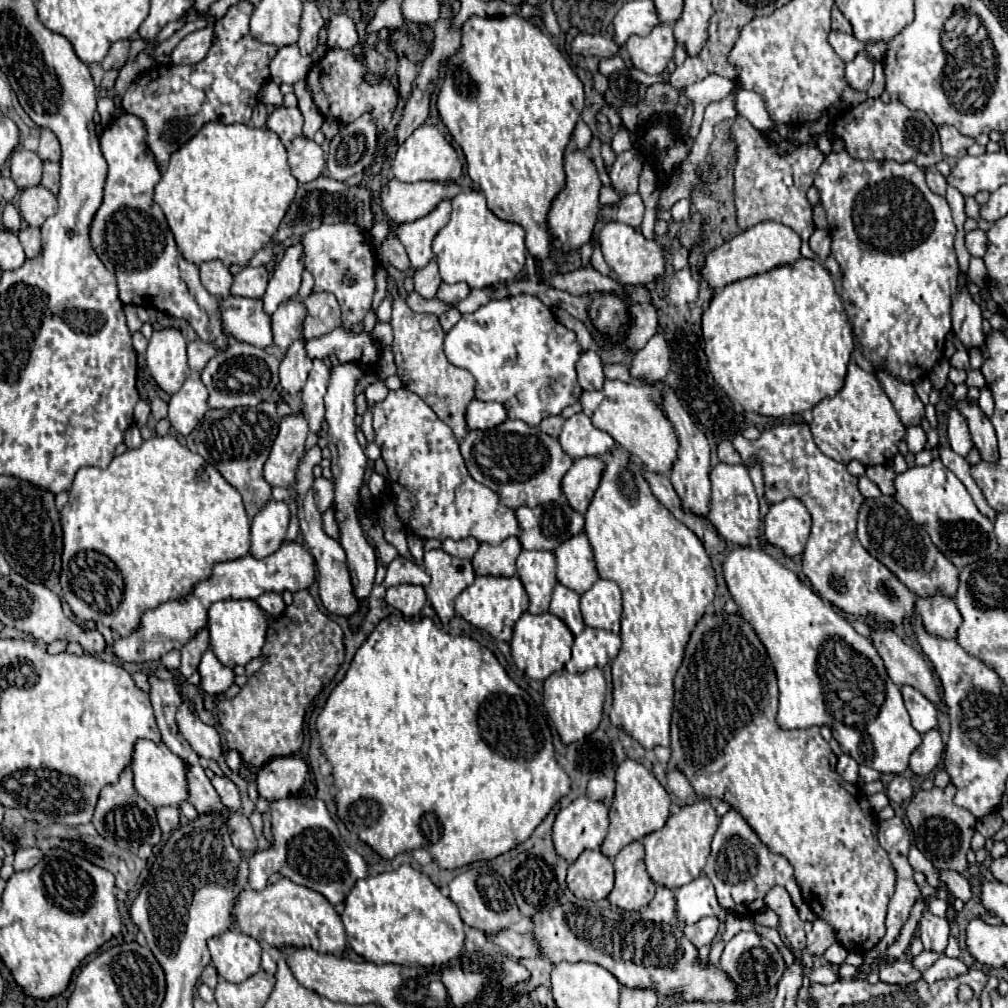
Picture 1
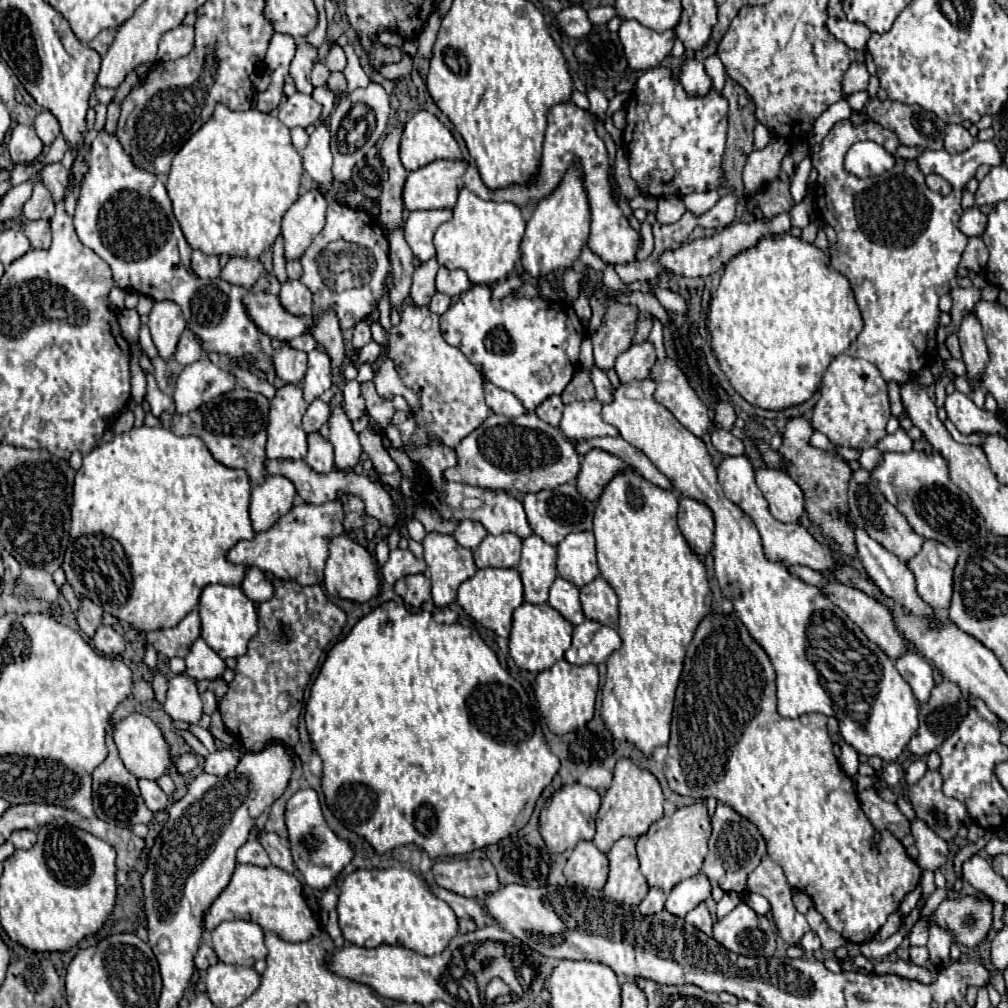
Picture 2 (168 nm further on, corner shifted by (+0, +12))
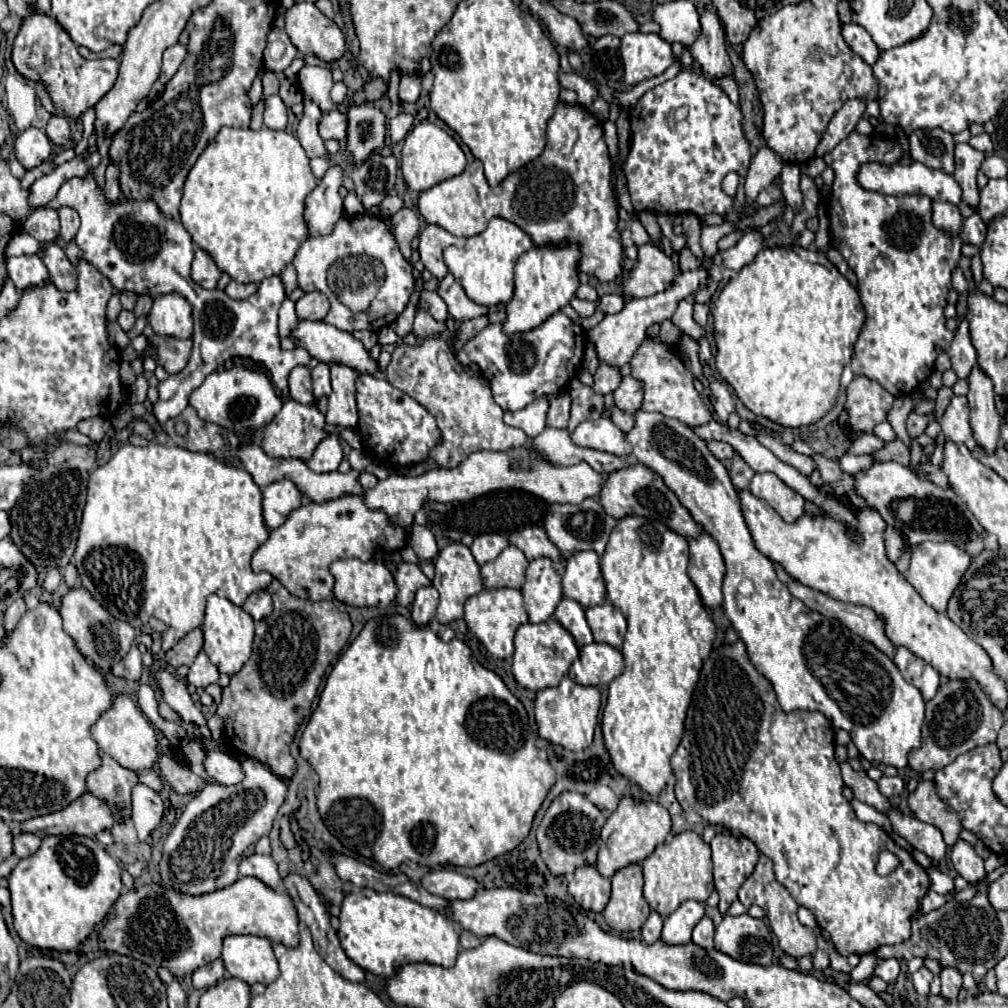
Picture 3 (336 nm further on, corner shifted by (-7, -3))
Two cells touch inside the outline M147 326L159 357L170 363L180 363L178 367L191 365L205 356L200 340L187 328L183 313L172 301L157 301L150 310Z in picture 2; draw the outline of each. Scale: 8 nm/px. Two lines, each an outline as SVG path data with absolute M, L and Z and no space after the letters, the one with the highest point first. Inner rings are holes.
M157 301L150 310L147 326L159 357L170 363L182 333L187 328L183 313L172 301Z
M186 328L179 339L172 361L178 361L180 363L178 367L183 367L185 365L191 365L191 363L198 361L198 359L205 355L204 349L200 345L200 340L194 336L190 328Z

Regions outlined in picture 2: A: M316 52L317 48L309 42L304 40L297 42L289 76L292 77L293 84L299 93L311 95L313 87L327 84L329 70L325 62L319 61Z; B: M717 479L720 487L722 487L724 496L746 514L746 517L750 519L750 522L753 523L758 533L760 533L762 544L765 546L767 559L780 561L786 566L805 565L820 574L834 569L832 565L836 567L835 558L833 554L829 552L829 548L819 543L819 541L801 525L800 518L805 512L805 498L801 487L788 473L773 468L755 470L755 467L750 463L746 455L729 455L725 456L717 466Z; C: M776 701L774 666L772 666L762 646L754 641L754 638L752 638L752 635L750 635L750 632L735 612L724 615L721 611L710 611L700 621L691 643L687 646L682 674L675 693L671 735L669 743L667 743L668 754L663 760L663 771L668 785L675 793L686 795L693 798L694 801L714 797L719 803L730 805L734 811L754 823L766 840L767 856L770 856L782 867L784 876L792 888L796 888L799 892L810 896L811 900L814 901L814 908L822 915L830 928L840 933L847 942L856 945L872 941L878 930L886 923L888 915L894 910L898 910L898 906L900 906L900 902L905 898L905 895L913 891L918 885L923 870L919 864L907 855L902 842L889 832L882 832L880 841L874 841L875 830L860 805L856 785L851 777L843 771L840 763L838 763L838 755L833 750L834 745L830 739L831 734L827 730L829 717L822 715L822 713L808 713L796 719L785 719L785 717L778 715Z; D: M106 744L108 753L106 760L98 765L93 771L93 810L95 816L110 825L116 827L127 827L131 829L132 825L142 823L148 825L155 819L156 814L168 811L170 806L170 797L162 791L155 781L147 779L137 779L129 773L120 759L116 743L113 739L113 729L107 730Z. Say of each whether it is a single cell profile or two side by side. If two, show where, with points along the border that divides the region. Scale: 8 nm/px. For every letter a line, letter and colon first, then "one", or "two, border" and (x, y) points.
A: two, border (319, 61), (313, 65), (310, 74), (310, 82), (313, 86)
B: two, border (756, 470), (755, 482), (765, 499), (769, 511), (782, 523), (799, 522)
C: one
D: two, border (139, 780), (137, 782), (139, 792), (145, 805), (155, 815)

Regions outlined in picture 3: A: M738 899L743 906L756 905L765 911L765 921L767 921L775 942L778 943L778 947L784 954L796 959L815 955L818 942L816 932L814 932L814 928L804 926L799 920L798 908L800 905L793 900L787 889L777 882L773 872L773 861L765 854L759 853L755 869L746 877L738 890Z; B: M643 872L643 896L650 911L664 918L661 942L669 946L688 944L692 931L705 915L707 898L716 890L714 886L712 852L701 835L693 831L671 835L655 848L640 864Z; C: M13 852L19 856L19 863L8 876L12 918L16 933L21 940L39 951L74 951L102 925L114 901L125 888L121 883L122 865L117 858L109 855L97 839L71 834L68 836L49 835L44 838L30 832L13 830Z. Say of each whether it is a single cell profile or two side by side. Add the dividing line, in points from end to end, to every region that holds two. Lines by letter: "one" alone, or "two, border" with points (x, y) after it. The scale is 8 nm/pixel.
A: one
B: two, border (703, 905), (699, 901), (689, 899), (681, 903), (664, 918)
C: two, border (42, 839), (39, 847), (32, 854), (20, 859)

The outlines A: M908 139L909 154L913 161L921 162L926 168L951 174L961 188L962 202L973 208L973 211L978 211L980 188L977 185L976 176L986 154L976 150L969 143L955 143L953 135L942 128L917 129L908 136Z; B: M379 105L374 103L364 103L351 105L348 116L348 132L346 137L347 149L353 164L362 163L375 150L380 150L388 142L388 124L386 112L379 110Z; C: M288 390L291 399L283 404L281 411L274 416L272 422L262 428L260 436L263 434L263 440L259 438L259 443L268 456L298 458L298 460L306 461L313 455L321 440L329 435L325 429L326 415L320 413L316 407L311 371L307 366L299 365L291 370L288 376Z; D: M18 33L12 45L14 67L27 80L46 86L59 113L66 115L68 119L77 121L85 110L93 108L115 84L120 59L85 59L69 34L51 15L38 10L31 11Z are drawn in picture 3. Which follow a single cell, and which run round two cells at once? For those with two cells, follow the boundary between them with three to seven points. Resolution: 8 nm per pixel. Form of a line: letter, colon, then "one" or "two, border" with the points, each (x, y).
A: two, border (956, 143), (953, 146), (954, 170), (952, 175)
B: one
C: two, border (291, 399), (300, 403), (314, 403)
D: one

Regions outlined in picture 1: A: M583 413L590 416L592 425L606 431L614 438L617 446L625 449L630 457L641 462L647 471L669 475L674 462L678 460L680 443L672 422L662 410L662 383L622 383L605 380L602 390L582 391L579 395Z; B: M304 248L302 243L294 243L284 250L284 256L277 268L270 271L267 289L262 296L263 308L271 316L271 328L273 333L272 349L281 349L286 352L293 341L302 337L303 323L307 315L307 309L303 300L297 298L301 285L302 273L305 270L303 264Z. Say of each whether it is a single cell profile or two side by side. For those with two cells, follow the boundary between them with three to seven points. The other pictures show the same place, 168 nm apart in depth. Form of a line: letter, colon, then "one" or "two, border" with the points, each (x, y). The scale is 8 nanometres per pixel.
A: one
B: two, border (296, 298), (293, 297), (281, 303), (272, 315)

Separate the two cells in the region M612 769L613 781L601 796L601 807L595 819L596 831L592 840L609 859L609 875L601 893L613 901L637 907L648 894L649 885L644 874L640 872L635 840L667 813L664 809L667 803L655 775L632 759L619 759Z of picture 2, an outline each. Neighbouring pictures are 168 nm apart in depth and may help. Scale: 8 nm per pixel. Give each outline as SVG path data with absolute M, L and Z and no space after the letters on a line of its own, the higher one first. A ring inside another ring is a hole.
M629 758L619 759L614 763L613 781L601 796L601 807L595 819L595 835L592 843L607 854L612 844L621 837L637 839L648 831L650 825L667 813L664 792L660 782L648 769L643 769Z
M621 837L612 844L607 856L609 875L602 895L626 906L637 907L648 894L649 885L640 872L635 839Z

